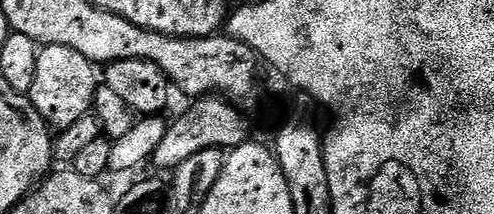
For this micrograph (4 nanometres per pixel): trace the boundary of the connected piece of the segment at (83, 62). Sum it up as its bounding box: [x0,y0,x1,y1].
[28,45,100,130]

